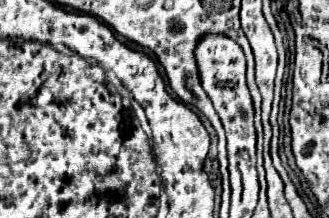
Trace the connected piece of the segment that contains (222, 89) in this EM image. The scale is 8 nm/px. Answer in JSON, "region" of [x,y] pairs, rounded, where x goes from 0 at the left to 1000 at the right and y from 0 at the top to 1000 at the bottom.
{"region":[[[617,165],[593,229],[617,413],[635,431],[678,587],[690,606],[690,697],[702,743],[775,725],[775,578],[769,578],[769,459],[745,376],[745,257],[726,202],[690,165]]]}

